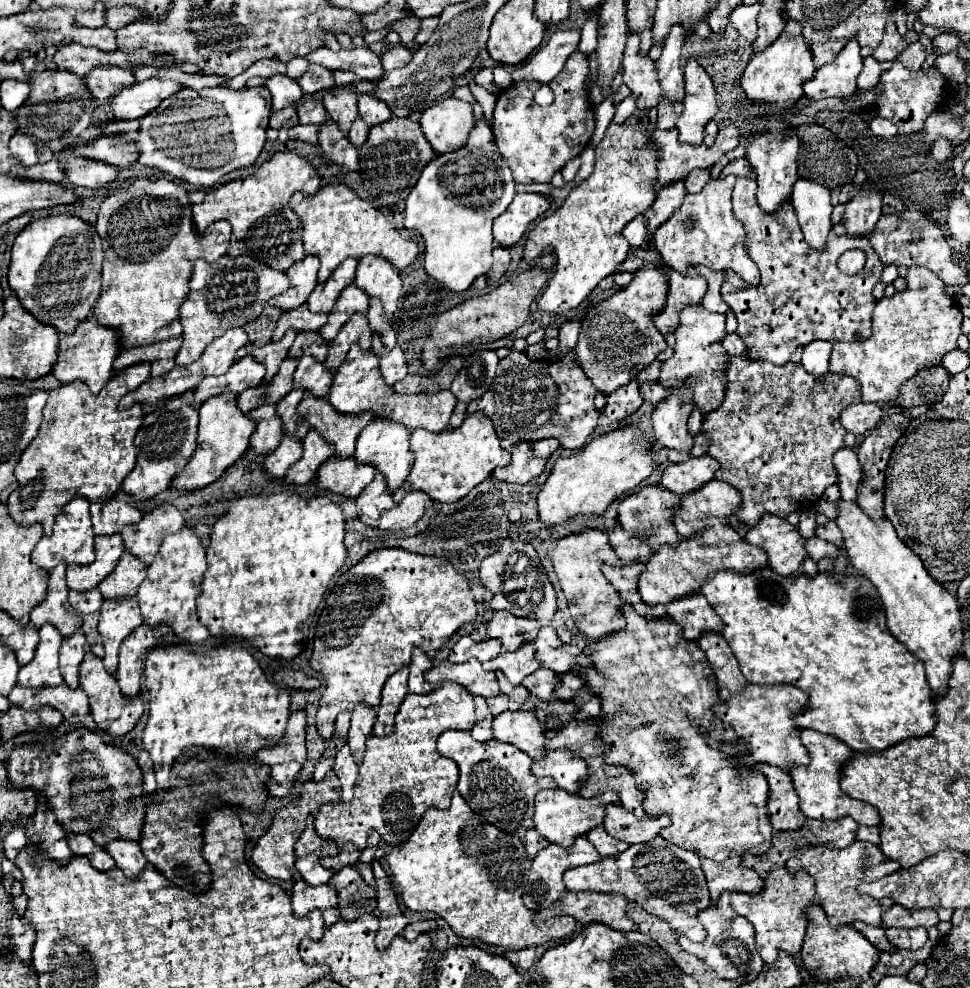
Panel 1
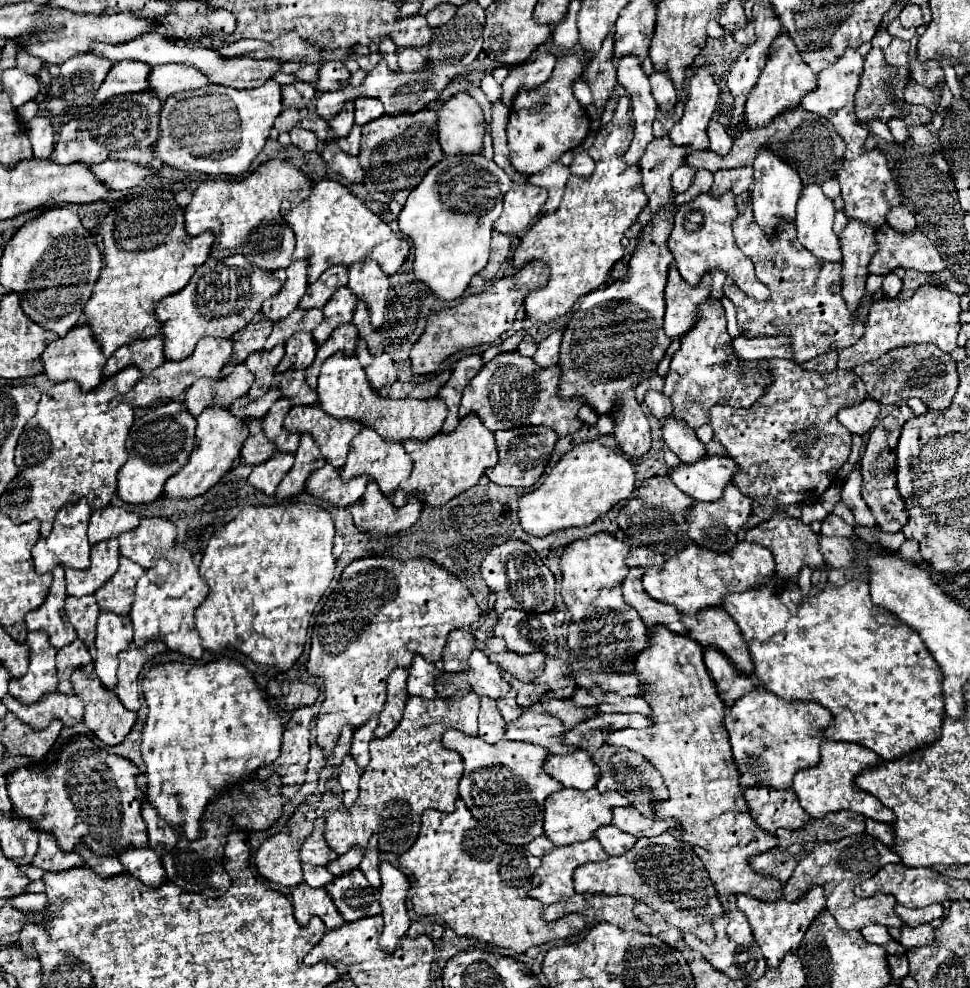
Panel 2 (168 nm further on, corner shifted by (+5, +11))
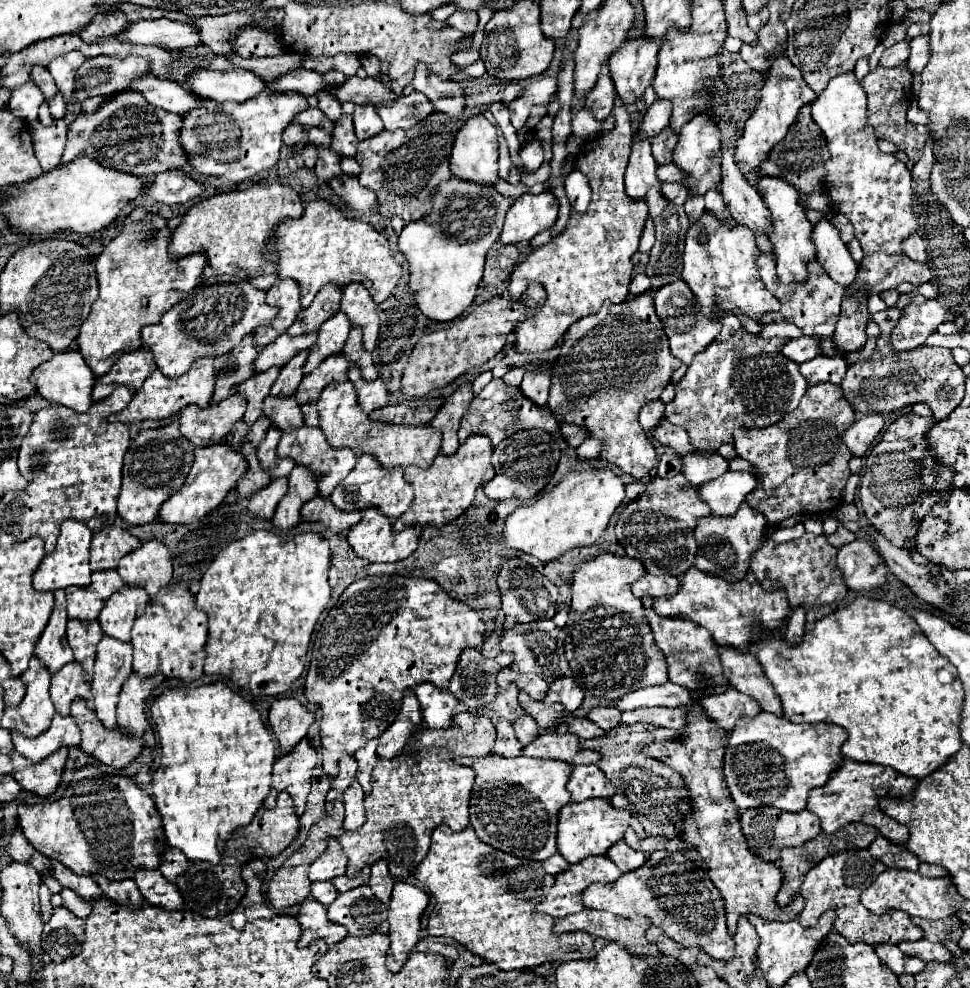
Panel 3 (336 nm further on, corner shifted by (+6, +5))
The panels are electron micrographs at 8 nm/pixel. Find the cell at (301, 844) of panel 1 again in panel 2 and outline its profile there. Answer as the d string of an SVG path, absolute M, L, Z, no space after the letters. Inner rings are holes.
M325 818L315 822L315 830L313 830L311 838L307 838L307 844L303 844L303 850L301 850L303 864L327 866L331 860L337 858L337 854L327 846L323 830L325 830Z

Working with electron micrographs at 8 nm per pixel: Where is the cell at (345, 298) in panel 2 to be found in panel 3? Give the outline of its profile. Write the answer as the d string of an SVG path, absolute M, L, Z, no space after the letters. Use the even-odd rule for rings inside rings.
M340 310L330 320L326 320L318 330L318 340L314 348L310 348L308 362L304 366L304 374L310 374L324 358L328 358L334 352L342 352L344 342L350 332L350 322L346 320L346 314Z

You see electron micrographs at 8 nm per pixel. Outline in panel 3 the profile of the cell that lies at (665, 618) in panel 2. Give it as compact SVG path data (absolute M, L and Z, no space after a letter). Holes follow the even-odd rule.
M642 598L642 604L644 604L644 616L652 628L652 634L654 634L654 642L666 656L668 680L674 684L680 684L688 690L696 690L696 688L700 688L700 680L706 678L704 682L712 682L716 692L722 692L726 686L726 678L722 676L722 666L720 666L716 644L714 644L710 632L706 632L706 628L702 628L686 618L658 616L652 610L652 598Z

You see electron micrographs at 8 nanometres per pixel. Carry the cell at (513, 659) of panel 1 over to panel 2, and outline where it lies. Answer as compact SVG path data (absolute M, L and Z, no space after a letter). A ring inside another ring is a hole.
M507 650L501 654L491 654L489 660L493 664L499 664L505 672L511 672L521 682L533 682L545 668L545 654L543 652L519 656L519 654L511 654Z

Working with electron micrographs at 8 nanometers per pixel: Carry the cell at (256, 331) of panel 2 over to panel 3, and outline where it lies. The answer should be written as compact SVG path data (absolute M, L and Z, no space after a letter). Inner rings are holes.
M250 334L246 336L246 340L242 340L242 344L238 344L238 348L232 348L230 352L226 352L226 356L216 358L216 386L212 404L232 396L238 386L254 374L254 360L258 352L262 352L262 348L254 344L254 334Z

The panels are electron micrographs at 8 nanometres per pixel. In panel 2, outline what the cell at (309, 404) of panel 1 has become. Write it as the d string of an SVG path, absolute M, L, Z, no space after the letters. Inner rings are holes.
M315 404L303 408L295 406L295 410L289 410L283 428L297 434L311 434L323 458L341 470L351 450L351 440L361 432L363 426L359 426L359 422L343 422L339 418L331 418L329 414L323 414L323 410Z

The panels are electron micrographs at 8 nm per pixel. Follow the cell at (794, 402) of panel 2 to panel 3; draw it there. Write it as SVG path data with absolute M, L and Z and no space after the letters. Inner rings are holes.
M814 384L806 388L806 396L802 396L800 406L786 414L780 424L772 424L766 428L736 428L734 430L734 450L740 458L748 460L758 478L758 488L746 496L746 502L764 514L768 524L776 526L780 520L794 514L820 514L830 512L840 502L840 492L846 486L850 476L848 460L852 452L846 448L842 440L842 432L856 420L856 412L850 402L842 396L842 388L836 384Z

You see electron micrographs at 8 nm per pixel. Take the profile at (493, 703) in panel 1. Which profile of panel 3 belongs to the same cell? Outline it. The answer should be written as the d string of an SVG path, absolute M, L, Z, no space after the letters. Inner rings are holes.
M530 714L520 716L520 720L514 722L514 730L516 730L516 738L520 740L520 744L528 744L538 736L538 724L534 722Z

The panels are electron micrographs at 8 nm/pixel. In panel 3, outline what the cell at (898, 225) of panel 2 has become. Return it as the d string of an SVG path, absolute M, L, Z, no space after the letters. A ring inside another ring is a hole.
M914 232L914 236L908 236L904 242L902 242L902 250L908 258L912 260L918 260L918 262L926 262L928 256L926 256L926 246L924 246L924 240Z

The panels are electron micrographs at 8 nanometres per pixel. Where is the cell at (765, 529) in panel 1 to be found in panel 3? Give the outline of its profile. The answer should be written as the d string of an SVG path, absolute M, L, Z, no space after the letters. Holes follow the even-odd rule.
M804 534L798 540L790 540L784 544L776 544L772 538L766 538L762 546L750 558L750 570L762 582L766 578L778 580L788 594L788 602L792 608L796 606L814 606L814 604L830 604L838 602L846 596L848 588L842 580L842 574L836 566L836 548L826 542L826 536L820 534Z

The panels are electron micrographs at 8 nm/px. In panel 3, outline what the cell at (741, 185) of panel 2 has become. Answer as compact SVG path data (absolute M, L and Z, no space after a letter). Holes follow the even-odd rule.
M718 188L708 190L708 192L704 194L704 200L706 200L706 210L714 212L718 218L722 218L722 220L726 220L726 222L730 222L730 224L736 224L734 218L730 216L730 212L728 212L728 208L726 208L726 204L724 204L722 194L720 194Z

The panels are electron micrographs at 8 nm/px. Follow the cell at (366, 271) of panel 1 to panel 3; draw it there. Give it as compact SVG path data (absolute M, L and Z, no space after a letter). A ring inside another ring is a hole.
M346 284L342 288L342 312L348 314L350 322L356 326L362 326L364 330L364 348L374 350L380 330L380 316L378 316L378 304L374 304L370 292L362 288L362 284Z

